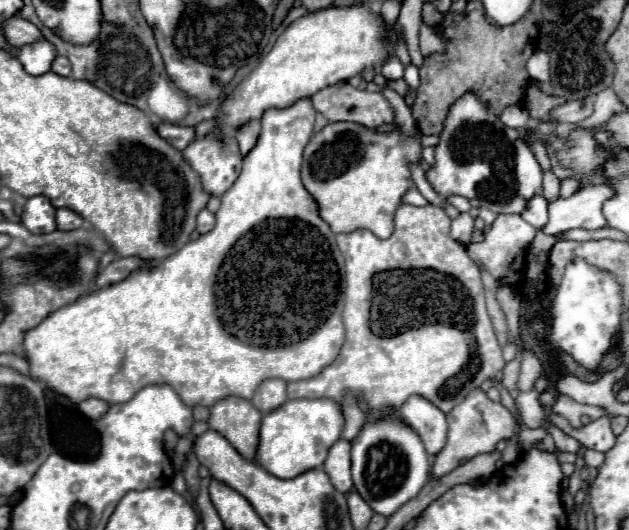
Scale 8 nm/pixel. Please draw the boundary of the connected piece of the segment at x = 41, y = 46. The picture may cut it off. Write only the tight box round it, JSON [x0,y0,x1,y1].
[18,40,56,76]

